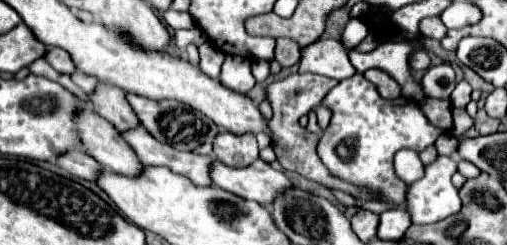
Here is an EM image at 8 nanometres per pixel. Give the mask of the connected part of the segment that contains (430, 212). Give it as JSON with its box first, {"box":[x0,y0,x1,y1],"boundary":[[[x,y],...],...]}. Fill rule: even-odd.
{"box":[405,157,461,223],"boundary":[[[437,157],[425,167],[425,177],[407,187],[405,209],[411,215],[411,223],[437,223],[461,209],[461,199],[451,183],[455,169],[455,159]]]}

